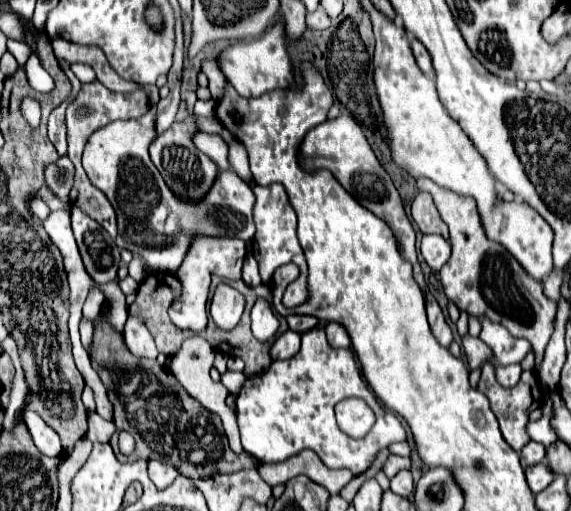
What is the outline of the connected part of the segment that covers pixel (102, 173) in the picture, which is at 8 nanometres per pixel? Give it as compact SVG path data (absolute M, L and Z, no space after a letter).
M156 106L140 118L116 120L102 130L94 132L84 148L82 166L90 176L90 182L106 192L116 220L118 236L128 236L128 250L142 256L154 272L174 272L188 250L192 234L214 234L214 236L236 236L236 208L254 208L252 188L232 170L220 172L208 198L200 204L178 200L160 172L152 163L149 146L156 138Z

